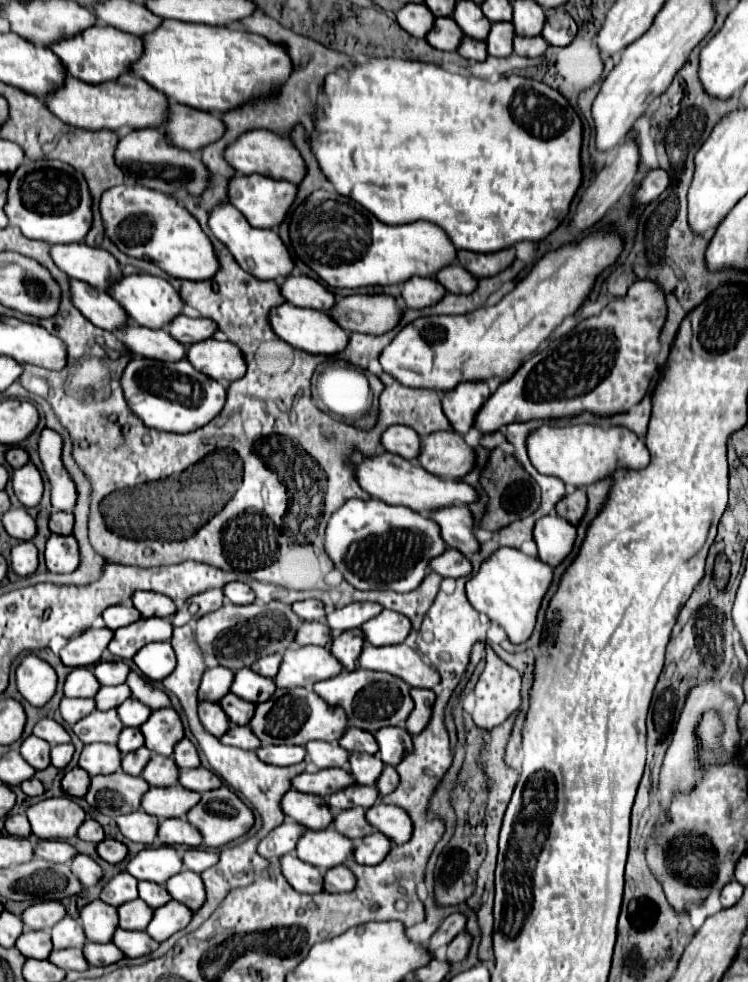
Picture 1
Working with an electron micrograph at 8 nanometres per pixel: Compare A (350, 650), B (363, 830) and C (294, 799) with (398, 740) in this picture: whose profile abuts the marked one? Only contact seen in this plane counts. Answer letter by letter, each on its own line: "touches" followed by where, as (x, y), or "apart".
A: apart
B: apart
C: apart

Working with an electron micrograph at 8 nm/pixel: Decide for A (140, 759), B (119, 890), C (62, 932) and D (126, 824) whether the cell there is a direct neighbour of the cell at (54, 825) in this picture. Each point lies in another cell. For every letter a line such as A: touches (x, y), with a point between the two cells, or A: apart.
A: apart
B: apart
C: apart
D: apart

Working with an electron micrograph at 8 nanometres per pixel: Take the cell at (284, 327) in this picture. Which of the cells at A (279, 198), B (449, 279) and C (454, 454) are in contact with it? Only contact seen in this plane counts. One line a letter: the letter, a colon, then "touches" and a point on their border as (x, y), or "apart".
A: apart
B: apart
C: apart

